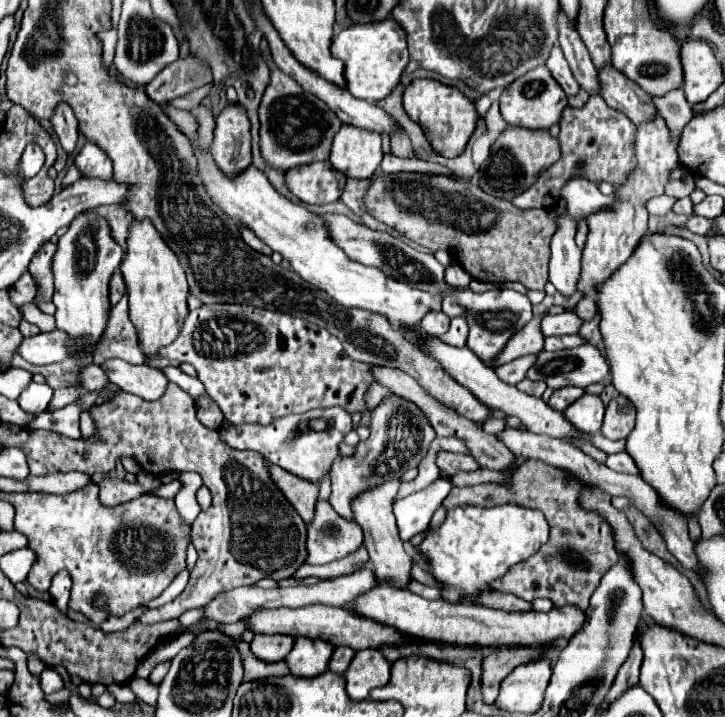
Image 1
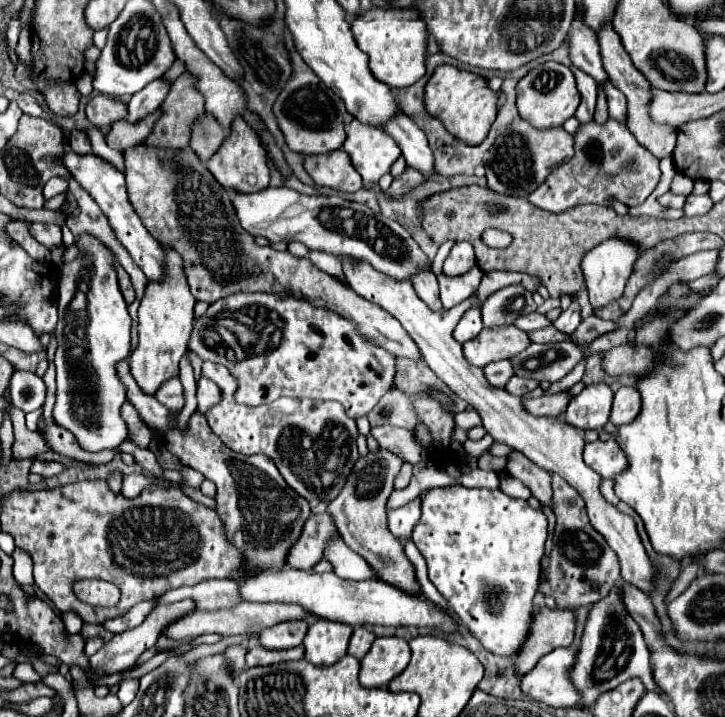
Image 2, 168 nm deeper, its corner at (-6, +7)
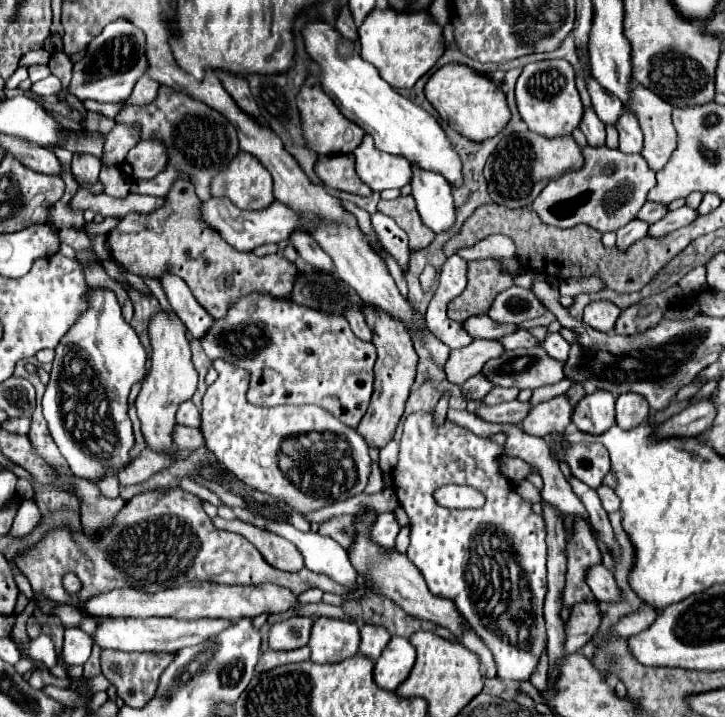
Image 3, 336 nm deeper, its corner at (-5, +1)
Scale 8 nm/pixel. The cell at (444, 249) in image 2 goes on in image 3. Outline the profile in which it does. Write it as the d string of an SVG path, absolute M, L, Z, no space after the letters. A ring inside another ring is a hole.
M493 234L473 247L457 250L457 254L466 261L513 257L515 244L511 238L505 235Z

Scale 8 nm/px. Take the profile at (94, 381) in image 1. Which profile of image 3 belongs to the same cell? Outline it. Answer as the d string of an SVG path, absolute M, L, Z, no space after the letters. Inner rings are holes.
M177 424L177 426L173 428L173 444L175 444L175 448L197 450L199 446L205 444L205 440L203 440L201 430L197 430L197 428L187 428L187 426Z

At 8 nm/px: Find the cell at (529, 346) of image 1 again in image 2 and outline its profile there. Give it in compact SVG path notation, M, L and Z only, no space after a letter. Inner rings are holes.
M510 326L510 328L484 328L476 338L462 344L466 360L470 364L484 368L490 362L506 360L522 352L530 346L526 332Z

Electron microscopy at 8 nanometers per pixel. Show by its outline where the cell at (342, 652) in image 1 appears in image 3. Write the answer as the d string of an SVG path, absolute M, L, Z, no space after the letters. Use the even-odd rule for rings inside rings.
M365 624L361 626L361 644L359 644L359 652L371 660L379 658L379 654L383 652L383 648L389 642L389 632L381 626L373 626L373 624Z

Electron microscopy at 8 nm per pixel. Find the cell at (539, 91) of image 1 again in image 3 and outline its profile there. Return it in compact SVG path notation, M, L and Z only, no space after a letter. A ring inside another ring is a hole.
M545 60L527 64L515 84L515 100L521 118L527 122L529 130L541 136L567 136L581 120L583 104L575 88L575 70L565 60Z

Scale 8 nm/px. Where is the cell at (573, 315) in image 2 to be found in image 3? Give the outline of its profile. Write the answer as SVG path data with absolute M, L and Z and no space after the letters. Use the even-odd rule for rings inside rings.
M549 332L547 338L545 338L545 342L543 342L543 348L547 350L549 356L565 362L567 356L569 356L569 348L571 346L569 346L569 342L559 332Z

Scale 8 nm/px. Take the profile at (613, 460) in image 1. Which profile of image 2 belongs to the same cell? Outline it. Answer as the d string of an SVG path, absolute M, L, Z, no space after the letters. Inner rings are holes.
M614 440L590 442L586 444L582 454L586 464L602 478L612 478L614 474L620 474L626 470L626 456Z

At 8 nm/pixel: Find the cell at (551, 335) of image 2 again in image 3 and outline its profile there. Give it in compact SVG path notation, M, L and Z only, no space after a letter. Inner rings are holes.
M519 330L517 334L509 334L509 338L501 338L501 344L505 350L515 350L515 348L537 348L541 342L529 334L529 330Z

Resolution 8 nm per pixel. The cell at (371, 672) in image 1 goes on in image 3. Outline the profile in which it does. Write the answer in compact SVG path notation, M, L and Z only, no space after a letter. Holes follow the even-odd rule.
M393 636L381 656L375 660L373 678L379 688L395 690L411 672L415 664L415 648L409 640Z

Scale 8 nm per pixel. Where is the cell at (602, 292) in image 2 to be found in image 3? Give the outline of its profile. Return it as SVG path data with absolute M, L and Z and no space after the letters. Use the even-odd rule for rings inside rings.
M595 300L583 312L583 322L599 332L609 332L615 326L621 310L609 300Z

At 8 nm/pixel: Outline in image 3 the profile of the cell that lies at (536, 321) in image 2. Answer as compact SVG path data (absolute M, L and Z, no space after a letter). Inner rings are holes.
M479 314L479 316L471 316L463 322L465 330L473 336L473 338L489 338L489 340L499 340L507 334L517 332L519 328L515 324L499 324L493 322L487 314Z

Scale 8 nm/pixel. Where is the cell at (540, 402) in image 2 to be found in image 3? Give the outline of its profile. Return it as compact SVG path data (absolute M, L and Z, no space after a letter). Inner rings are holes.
M521 400L497 404L497 406L487 406L485 410L475 410L475 414L481 416L483 420L513 424L513 426L521 426L529 412L531 412L531 402L521 402Z

